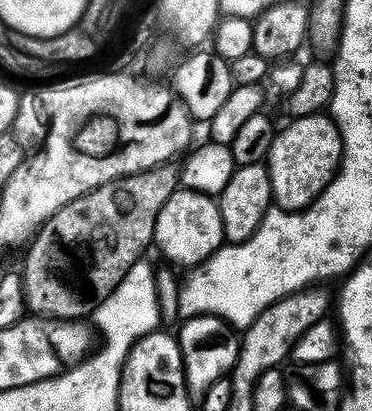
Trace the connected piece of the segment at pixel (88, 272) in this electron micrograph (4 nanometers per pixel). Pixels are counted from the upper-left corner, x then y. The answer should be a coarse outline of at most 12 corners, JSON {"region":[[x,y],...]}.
{"region":[[174,164],[53,215],[21,268],[27,307],[87,319],[152,248]]}

